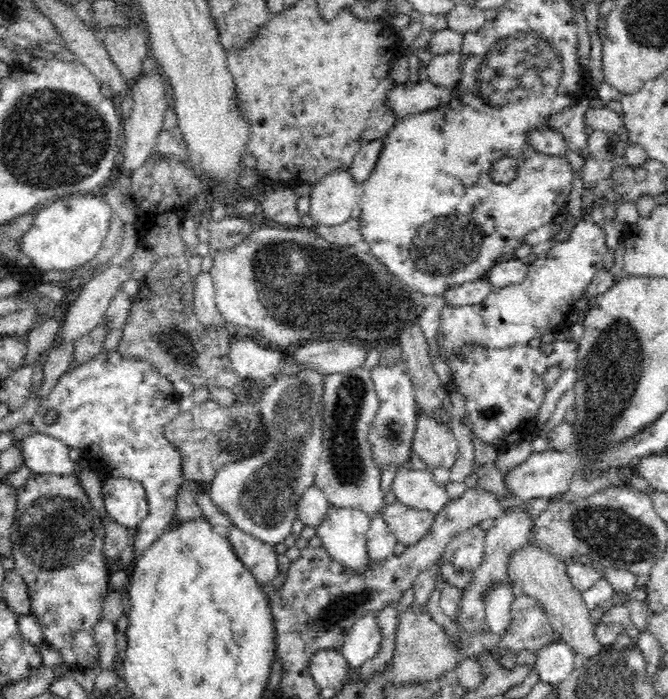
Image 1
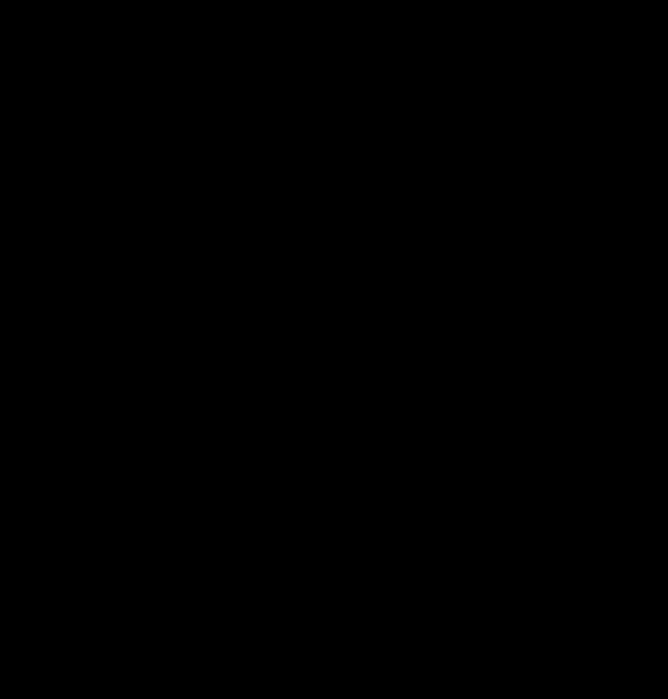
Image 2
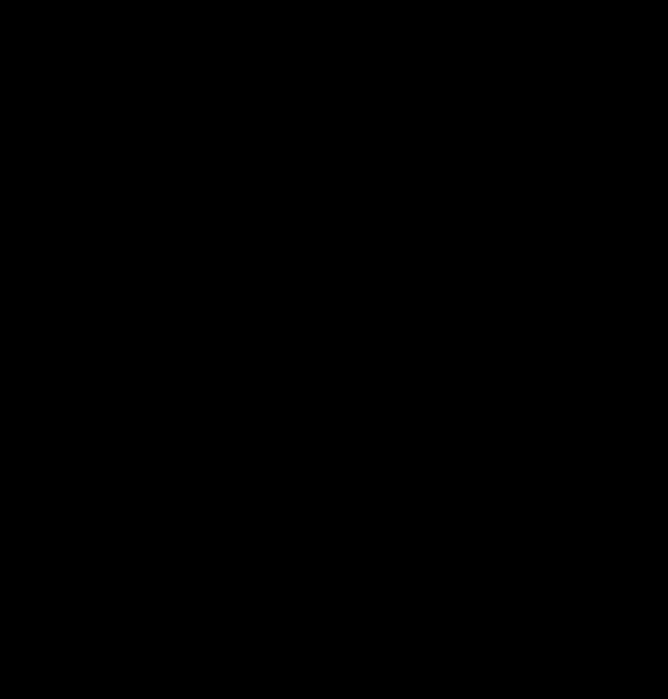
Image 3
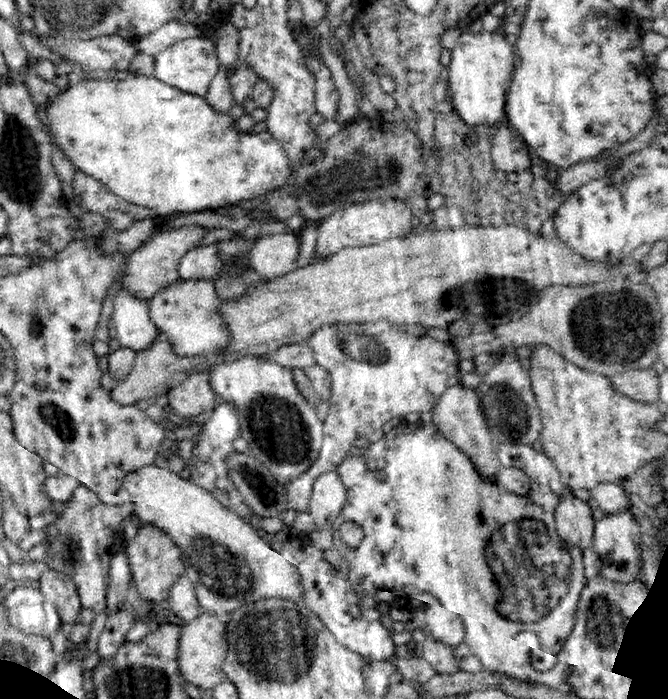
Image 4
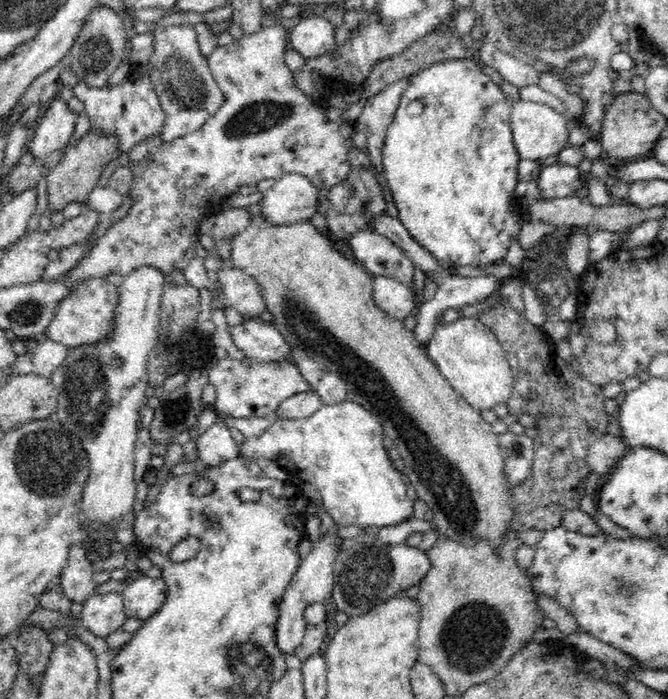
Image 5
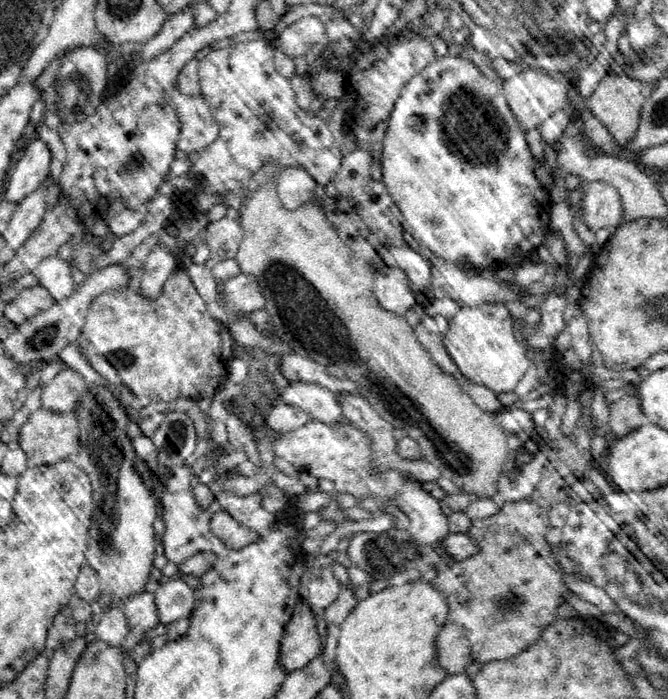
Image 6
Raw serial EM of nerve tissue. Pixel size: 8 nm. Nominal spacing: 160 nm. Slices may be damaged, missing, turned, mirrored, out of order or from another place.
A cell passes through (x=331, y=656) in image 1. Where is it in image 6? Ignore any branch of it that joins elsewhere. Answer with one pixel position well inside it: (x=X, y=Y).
(x=303, y=40)

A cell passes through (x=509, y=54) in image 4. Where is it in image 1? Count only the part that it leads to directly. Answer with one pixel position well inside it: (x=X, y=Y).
(x=66, y=235)

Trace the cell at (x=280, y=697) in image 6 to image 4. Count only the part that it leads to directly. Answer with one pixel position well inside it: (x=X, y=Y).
(x=574, y=524)

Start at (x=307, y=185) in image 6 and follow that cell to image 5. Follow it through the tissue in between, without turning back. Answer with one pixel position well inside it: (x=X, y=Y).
(x=292, y=198)

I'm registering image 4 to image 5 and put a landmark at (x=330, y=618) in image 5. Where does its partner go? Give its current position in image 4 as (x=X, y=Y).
(x=523, y=453)

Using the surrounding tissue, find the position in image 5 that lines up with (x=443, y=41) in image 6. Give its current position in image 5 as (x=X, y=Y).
(x=460, y=51)

